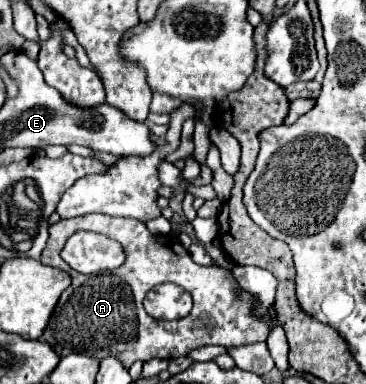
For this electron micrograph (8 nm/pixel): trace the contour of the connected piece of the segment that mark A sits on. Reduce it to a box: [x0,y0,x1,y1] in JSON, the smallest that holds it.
[40,214,268,368]

